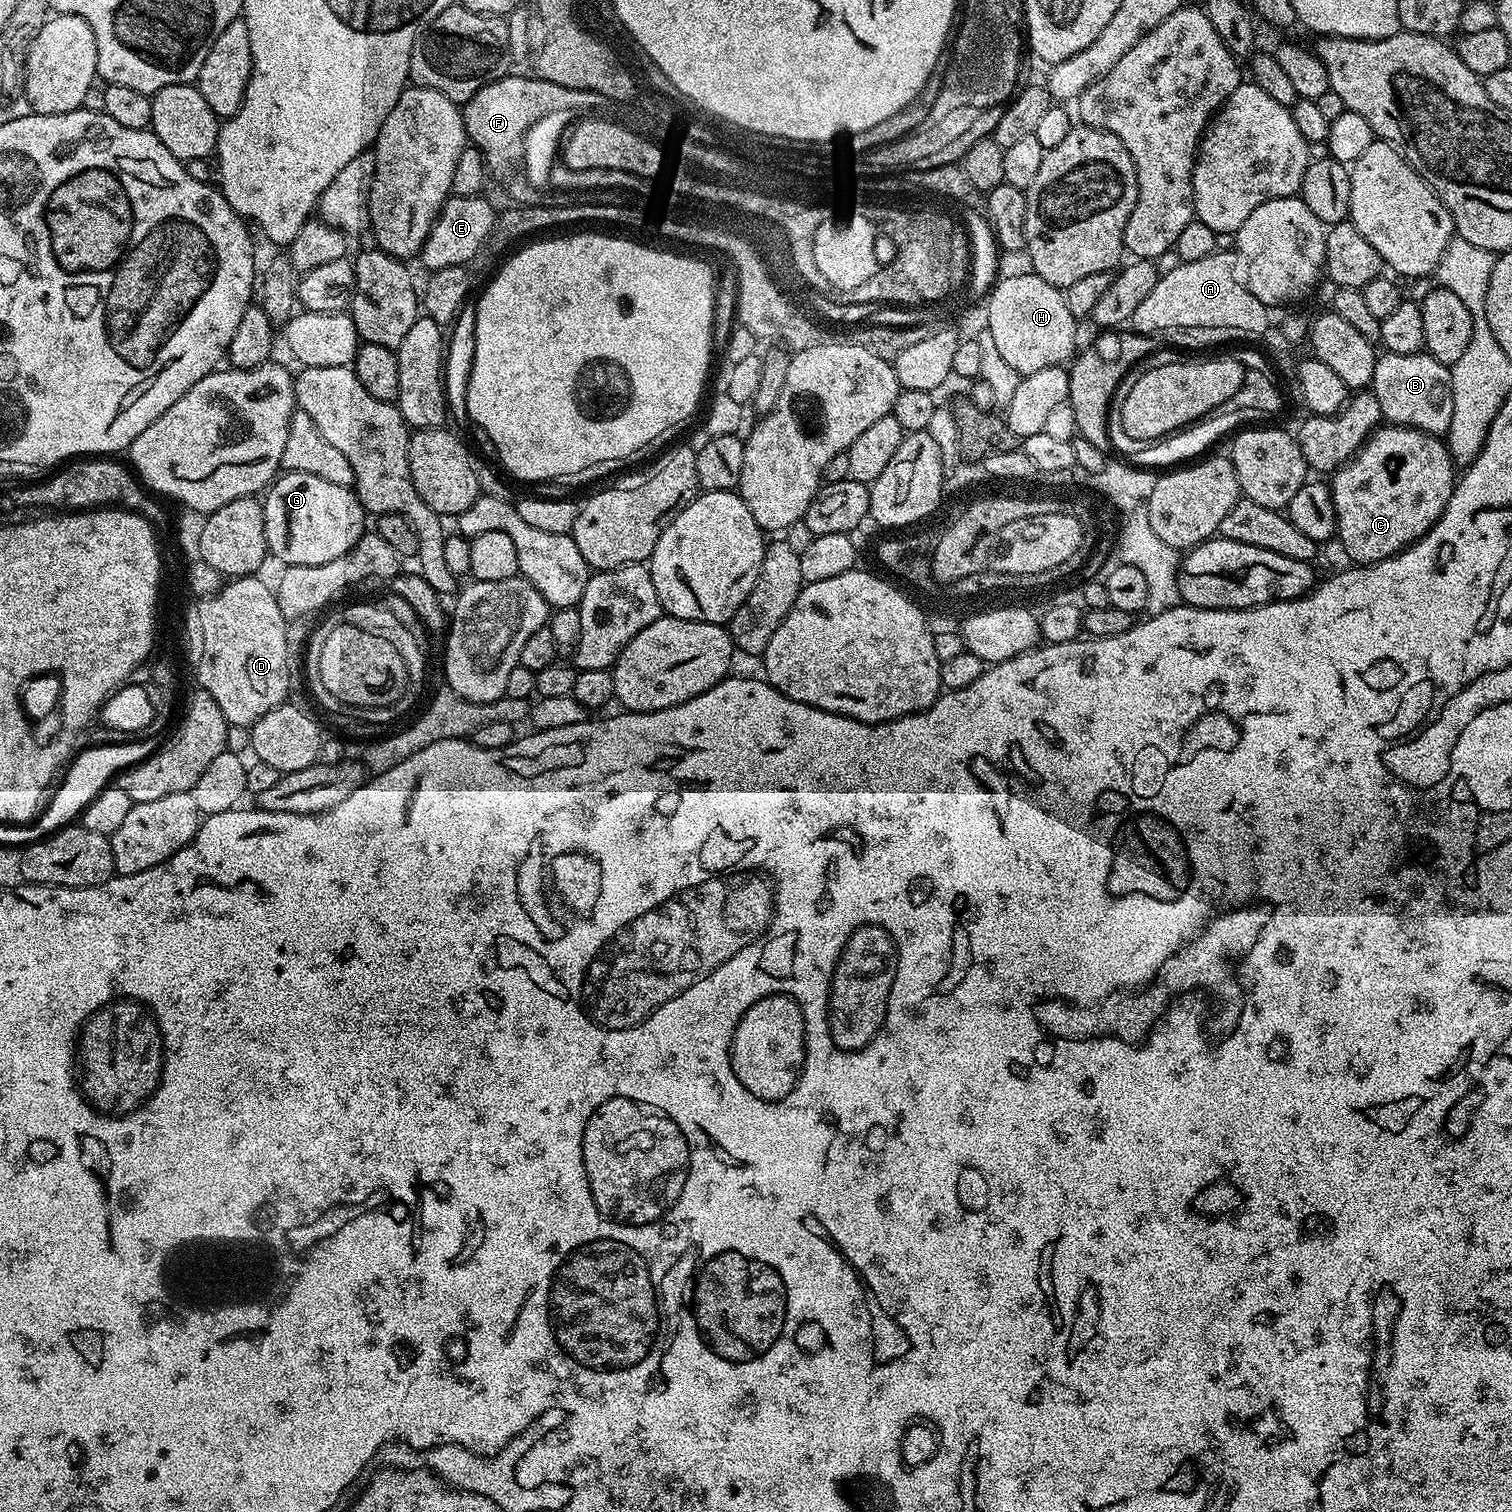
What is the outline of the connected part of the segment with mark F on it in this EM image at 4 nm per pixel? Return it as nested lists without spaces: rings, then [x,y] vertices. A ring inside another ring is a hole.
[[[505,74],[482,86],[463,105],[464,134],[467,143],[482,154],[488,175],[496,184],[503,181],[509,192],[524,205],[543,205],[545,193],[534,187],[524,169],[524,143],[527,131],[536,122],[556,110],[583,110],[600,108],[606,100],[602,94],[590,90],[574,90],[558,86],[558,82],[546,82],[535,74],[512,76]]]

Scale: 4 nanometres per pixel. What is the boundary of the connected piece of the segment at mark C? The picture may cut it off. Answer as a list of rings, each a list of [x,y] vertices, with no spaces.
[[[1401,424],[1377,427],[1364,441],[1363,448],[1347,464],[1337,468],[1330,480],[1336,536],[1345,554],[1352,559],[1349,561],[1356,566],[1376,564],[1379,560],[1389,560],[1414,541],[1421,540],[1446,510],[1446,502],[1450,502],[1457,479],[1452,454],[1441,437],[1431,436],[1417,428],[1404,428]]]

